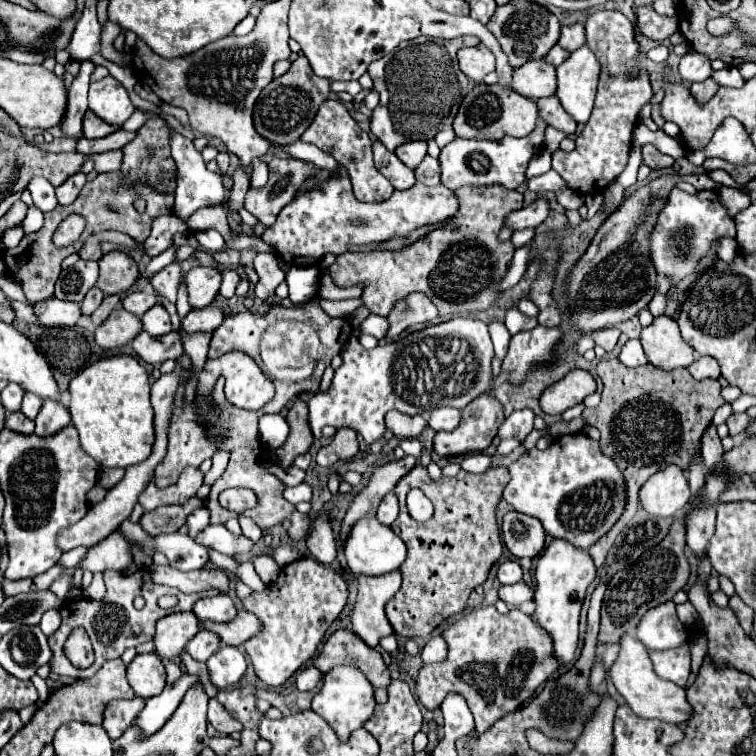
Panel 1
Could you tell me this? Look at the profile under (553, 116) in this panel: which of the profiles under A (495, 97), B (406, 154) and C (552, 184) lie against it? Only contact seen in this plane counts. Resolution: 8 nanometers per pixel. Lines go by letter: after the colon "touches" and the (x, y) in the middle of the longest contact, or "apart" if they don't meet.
A: touches (537, 109)
B: apart
C: apart

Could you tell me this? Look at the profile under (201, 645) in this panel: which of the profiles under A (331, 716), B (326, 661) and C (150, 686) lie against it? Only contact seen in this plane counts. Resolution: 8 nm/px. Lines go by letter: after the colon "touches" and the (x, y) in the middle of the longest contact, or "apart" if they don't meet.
A: apart
B: apart
C: apart

